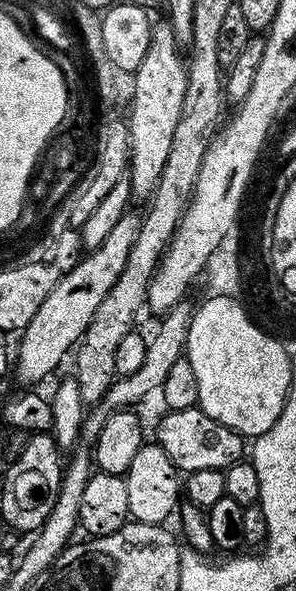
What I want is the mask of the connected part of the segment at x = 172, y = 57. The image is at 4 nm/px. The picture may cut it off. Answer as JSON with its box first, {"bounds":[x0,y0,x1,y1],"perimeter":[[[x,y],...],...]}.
{"bounds":[129,23,187,197],"perimeter":[[[156,23],[151,29],[151,42],[139,69],[133,74],[135,93],[131,96],[131,116],[129,115],[129,131],[131,134],[131,155],[129,157],[129,175],[131,190],[136,197],[150,197],[161,178],[161,170],[165,170],[165,158],[169,158],[169,145],[173,143],[173,133],[177,131],[177,118],[181,118],[181,102],[185,102],[187,89],[187,65],[180,55],[181,49],[170,23]]]}

